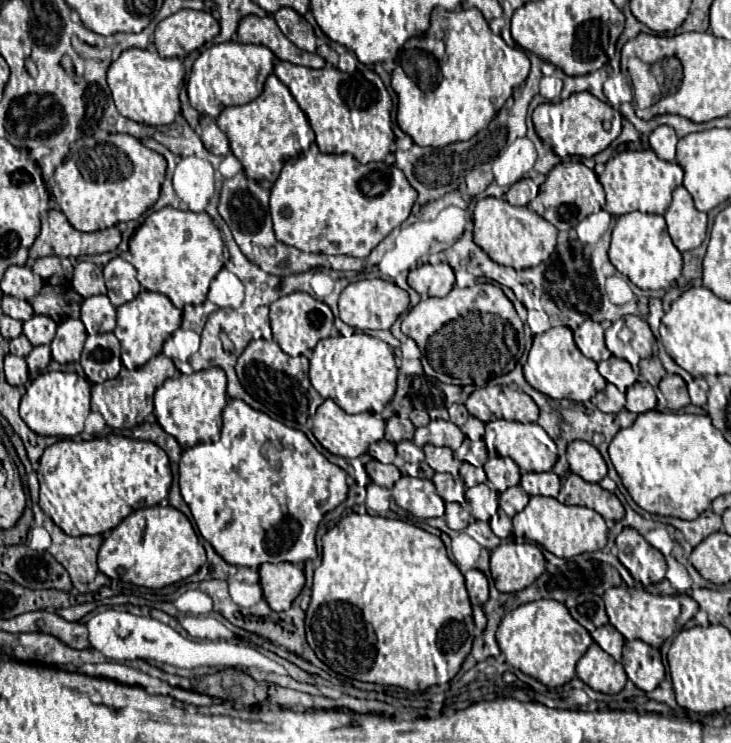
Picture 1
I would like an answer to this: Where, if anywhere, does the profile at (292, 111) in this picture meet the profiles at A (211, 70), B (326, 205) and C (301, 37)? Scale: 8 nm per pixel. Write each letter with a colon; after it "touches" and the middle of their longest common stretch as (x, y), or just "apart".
A: touches (249, 101)
B: touches (290, 158)
C: apart

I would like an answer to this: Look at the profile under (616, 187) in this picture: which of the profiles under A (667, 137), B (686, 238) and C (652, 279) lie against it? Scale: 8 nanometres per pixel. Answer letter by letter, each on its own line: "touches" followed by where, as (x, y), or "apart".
A: touches (660, 157)
B: touches (671, 198)
C: touches (640, 211)

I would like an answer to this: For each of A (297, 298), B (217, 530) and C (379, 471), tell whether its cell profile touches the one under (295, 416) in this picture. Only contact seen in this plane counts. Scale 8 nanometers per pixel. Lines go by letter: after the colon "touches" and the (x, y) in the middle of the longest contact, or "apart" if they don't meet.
A: touches (287, 353)
B: touches (280, 421)
C: apart

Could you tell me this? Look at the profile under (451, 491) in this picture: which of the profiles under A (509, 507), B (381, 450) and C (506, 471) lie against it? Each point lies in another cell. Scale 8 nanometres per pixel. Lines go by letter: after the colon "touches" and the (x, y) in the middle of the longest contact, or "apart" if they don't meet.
A: apart
B: apart
C: apart

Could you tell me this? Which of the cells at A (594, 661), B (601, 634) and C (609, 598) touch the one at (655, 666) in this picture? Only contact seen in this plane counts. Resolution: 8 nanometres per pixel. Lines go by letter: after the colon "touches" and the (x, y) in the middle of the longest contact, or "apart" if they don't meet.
A: touches (624, 669)
B: touches (621, 650)
C: touches (644, 642)

